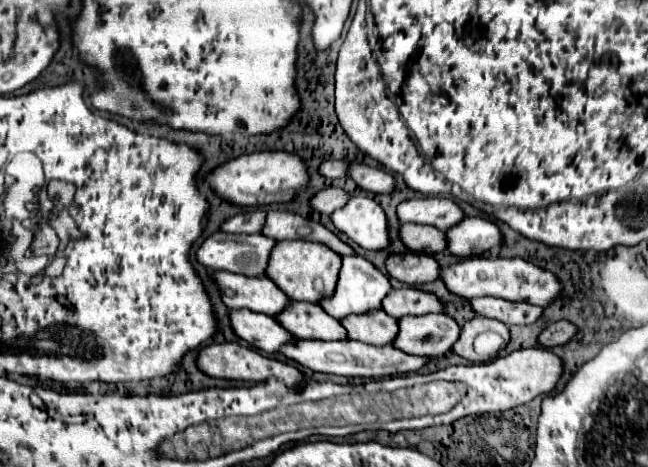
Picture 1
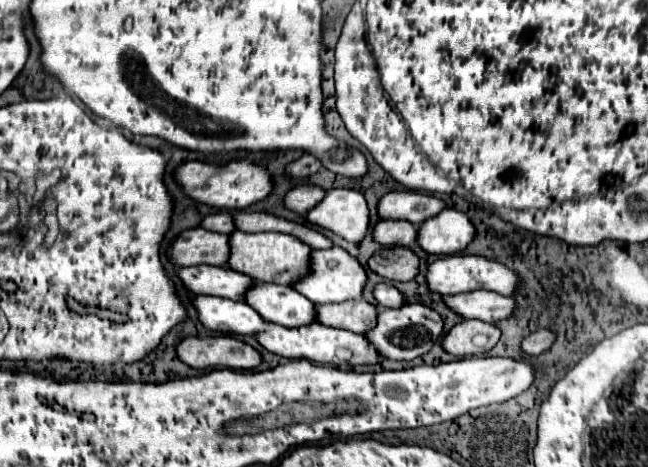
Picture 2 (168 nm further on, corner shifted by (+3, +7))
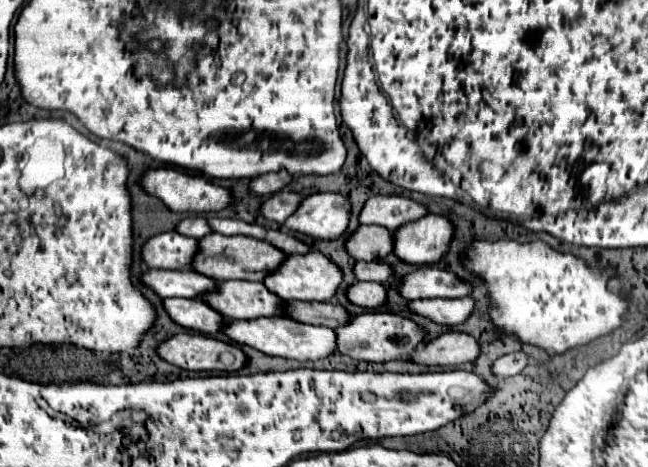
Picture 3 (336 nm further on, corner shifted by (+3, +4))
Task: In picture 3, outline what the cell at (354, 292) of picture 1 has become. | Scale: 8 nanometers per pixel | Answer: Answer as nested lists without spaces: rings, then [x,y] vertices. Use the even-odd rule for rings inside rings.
[[[311,249],[307,255],[287,255],[285,261],[263,281],[263,285],[283,301],[331,301],[341,283],[339,267],[321,251]]]

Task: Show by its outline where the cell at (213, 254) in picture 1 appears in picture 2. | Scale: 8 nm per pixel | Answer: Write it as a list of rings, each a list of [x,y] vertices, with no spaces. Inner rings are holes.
[[[205,228],[185,230],[169,248],[169,258],[178,267],[197,266],[197,264],[213,264],[227,266],[229,264],[229,234],[209,232]]]

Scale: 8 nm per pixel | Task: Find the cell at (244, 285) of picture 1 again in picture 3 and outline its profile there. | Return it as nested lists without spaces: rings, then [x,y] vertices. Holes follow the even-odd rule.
[[[147,269],[141,273],[141,283],[153,289],[159,297],[189,297],[195,299],[205,291],[211,291],[217,281],[205,279],[205,275],[197,275],[195,271],[161,271]]]

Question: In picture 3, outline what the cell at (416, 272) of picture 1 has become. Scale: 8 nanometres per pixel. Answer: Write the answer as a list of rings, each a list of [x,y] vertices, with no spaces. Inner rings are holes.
[[[357,261],[353,265],[353,273],[355,273],[355,279],[357,281],[375,281],[375,283],[383,283],[389,275],[391,275],[391,269],[389,265],[385,263],[377,263],[377,261]]]

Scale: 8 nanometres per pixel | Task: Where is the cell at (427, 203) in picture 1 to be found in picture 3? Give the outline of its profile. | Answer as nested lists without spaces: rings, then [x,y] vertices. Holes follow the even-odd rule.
[[[375,195],[369,197],[367,203],[363,205],[359,213],[359,223],[363,225],[381,225],[389,231],[395,231],[401,227],[401,223],[407,223],[405,217],[409,219],[419,219],[427,215],[427,209],[413,199],[407,197],[397,197],[397,195]]]

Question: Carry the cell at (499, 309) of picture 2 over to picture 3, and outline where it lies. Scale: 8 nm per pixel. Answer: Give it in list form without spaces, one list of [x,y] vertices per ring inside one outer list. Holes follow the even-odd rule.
[[[471,297],[463,299],[419,299],[419,301],[409,301],[409,311],[423,315],[439,325],[457,325],[463,323],[473,307],[475,301]]]

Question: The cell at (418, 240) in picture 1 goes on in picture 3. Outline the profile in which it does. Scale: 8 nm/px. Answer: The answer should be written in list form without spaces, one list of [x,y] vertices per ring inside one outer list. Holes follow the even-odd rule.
[[[359,225],[345,241],[347,253],[355,261],[379,261],[393,251],[391,233],[377,225]]]

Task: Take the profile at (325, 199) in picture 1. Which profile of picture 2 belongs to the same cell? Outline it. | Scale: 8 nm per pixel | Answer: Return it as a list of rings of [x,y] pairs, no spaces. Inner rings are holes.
[[[301,184],[291,188],[291,192],[287,192],[285,196],[285,206],[289,210],[295,210],[297,214],[307,214],[313,206],[317,206],[323,198],[325,198],[325,190],[313,184]]]

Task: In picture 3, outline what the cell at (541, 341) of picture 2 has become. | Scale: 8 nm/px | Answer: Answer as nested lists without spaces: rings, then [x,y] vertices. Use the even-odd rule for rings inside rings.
[[[509,353],[509,355],[499,357],[493,363],[491,371],[497,377],[513,377],[513,375],[517,375],[525,367],[525,363],[527,363],[527,355],[525,353]]]

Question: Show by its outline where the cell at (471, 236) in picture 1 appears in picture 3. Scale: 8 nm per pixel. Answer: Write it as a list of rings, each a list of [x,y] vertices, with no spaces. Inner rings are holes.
[[[423,215],[393,231],[393,253],[411,265],[437,263],[453,239],[453,225],[439,215]]]

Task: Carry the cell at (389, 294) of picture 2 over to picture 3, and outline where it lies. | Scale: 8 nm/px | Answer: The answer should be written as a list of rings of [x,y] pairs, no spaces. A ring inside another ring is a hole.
[[[353,281],[347,289],[347,299],[357,305],[357,307],[365,307],[365,309],[377,309],[381,305],[385,305],[387,295],[383,285],[379,283],[361,283],[361,281]]]

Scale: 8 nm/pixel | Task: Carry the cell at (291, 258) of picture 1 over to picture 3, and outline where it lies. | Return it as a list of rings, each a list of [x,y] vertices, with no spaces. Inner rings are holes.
[[[209,233],[203,239],[199,239],[197,255],[193,257],[191,269],[211,277],[215,281],[227,281],[227,279],[243,279],[243,281],[263,281],[269,273],[275,271],[277,265],[285,259],[283,251],[277,251],[277,247],[253,239],[253,237],[225,237],[219,233]]]

